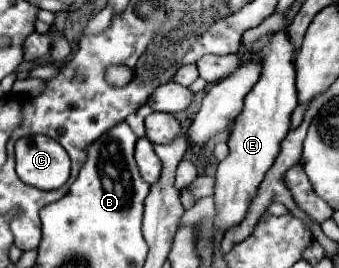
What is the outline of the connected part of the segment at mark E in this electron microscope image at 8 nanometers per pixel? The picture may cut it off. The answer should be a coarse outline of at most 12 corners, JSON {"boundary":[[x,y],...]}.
{"boundary":[[276,33],[218,163],[214,229],[246,219],[298,105]]}

